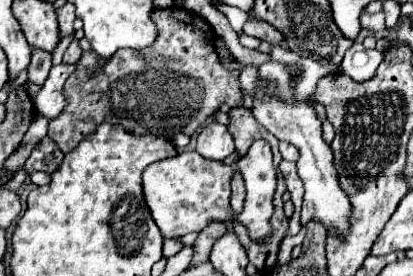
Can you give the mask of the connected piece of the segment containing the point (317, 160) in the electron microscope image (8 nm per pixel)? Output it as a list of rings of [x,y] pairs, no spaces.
[[[277,99],[271,101],[253,101],[253,117],[267,129],[271,131],[277,139],[289,141],[295,145],[301,153],[297,161],[299,177],[305,183],[305,199],[303,199],[303,209],[301,209],[301,221],[307,223],[309,219],[321,221],[327,229],[335,227],[339,233],[345,233],[349,229],[349,215],[351,215],[351,203],[343,189],[339,187],[337,181],[337,171],[333,167],[333,153],[331,147],[323,141],[321,137],[321,121],[315,115],[313,107],[309,103],[295,103],[287,105]]]

